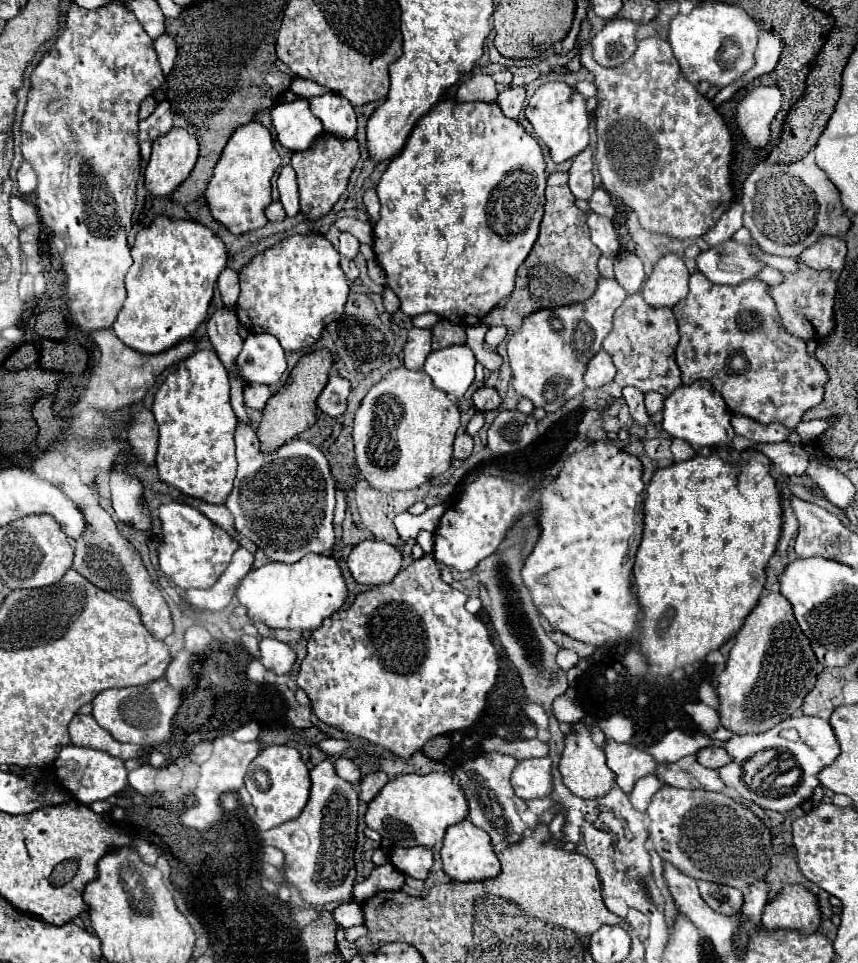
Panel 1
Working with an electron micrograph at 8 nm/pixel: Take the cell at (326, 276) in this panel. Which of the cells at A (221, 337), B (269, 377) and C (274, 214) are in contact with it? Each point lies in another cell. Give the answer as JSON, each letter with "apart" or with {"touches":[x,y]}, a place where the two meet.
{"A":{"touches":[236,316]},"B":{"touches":[271,335]},"C":"apart"}

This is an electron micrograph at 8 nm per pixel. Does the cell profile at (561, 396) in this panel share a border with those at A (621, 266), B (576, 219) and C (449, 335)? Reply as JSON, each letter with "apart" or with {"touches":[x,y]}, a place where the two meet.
{"A":{"touches":[619,284]},"B":{"touches":[557,307]},"C":"apart"}

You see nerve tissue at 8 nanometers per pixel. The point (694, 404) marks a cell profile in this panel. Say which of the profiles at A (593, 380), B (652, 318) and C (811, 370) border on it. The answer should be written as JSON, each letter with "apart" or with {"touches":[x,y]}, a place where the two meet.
{"A":"apart","B":{"touches":[673,391]},"C":{"touches":[715,389]}}

